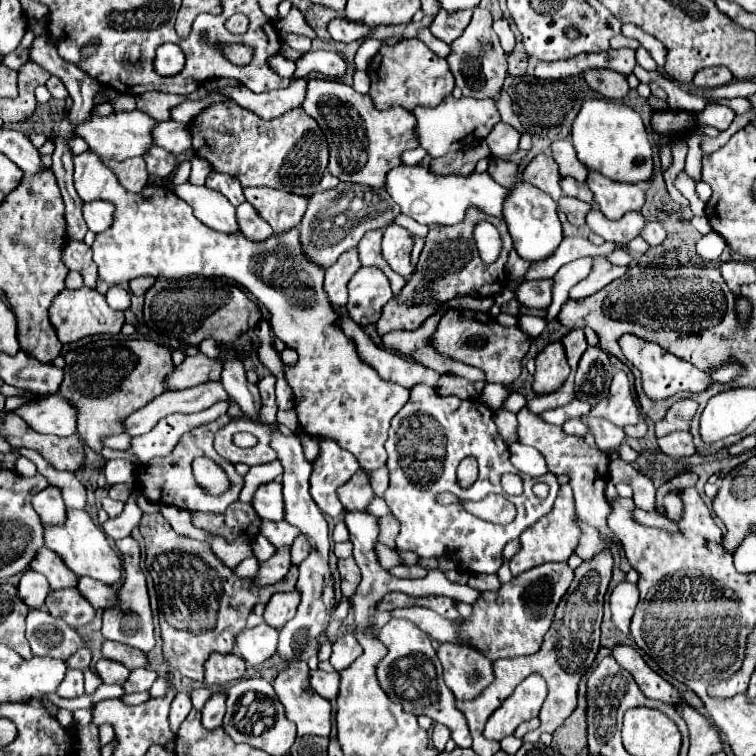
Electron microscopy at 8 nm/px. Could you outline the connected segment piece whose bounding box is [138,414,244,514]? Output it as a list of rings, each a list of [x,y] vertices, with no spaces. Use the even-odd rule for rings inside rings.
[[[224,414],[224,416],[220,416],[218,420],[214,420],[214,422],[210,422],[210,424],[204,424],[204,426],[198,426],[198,428],[186,432],[186,434],[180,438],[178,446],[174,448],[174,452],[172,452],[170,456],[166,456],[166,458],[154,458],[154,460],[150,460],[146,466],[142,466],[142,468],[140,468],[140,476],[138,476],[138,482],[140,482],[140,486],[142,486],[144,496],[146,496],[150,502],[154,502],[154,504],[168,504],[168,506],[184,508],[184,510],[190,510],[190,512],[200,510],[200,512],[214,512],[214,514],[222,514],[232,502],[236,502],[236,500],[238,500],[238,494],[240,494],[240,490],[242,490],[242,486],[244,486],[244,478],[238,476],[236,470],[234,470],[234,466],[232,466],[230,462],[222,460],[222,458],[216,454],[214,446],[212,446],[216,430],[222,428],[222,426],[224,426],[226,422],[230,422],[230,420],[232,420],[232,418],[230,418],[228,414]],[[198,456],[212,458],[212,460],[226,472],[226,476],[228,476],[228,480],[230,480],[230,488],[228,488],[224,494],[220,494],[220,496],[208,494],[210,500],[202,500],[202,488],[200,488],[198,482],[194,480],[192,468],[190,468],[192,460],[198,458]]]

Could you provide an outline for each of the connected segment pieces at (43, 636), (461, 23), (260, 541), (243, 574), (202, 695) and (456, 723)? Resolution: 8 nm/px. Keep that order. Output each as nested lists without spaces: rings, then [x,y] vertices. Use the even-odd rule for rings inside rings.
[[[44,608],[30,610],[26,618],[26,640],[34,656],[50,656],[58,660],[70,658],[84,646],[84,640],[64,620],[54,618]]]
[[[440,10],[430,26],[430,32],[442,42],[452,44],[452,40],[462,36],[464,28],[470,24],[470,18],[472,18],[472,10],[462,10],[462,12],[452,12],[452,14]]]
[[[258,534],[258,536],[254,538],[252,550],[254,550],[254,556],[256,556],[258,560],[268,560],[268,558],[272,556],[272,552],[276,552],[276,548],[274,548],[268,540],[264,540],[262,534]]]
[[[252,556],[252,558],[246,558],[246,560],[234,570],[234,574],[240,576],[240,578],[252,578],[252,576],[256,574],[256,570],[258,570],[258,560]]]
[[[198,688],[198,690],[192,690],[190,692],[190,700],[192,700],[192,708],[196,710],[202,710],[204,702],[212,696],[212,692],[208,688]]]
[[[392,618],[382,630],[380,630],[380,640],[388,646],[388,654],[380,660],[376,676],[384,692],[390,696],[392,702],[400,704],[406,712],[412,712],[416,716],[426,714],[434,722],[440,722],[452,730],[452,740],[460,748],[470,748],[472,738],[464,720],[464,714],[456,708],[456,698],[452,690],[444,684],[442,680],[442,666],[436,656],[436,650],[432,648],[432,642],[426,632],[422,632],[416,624],[402,620],[402,618]]]

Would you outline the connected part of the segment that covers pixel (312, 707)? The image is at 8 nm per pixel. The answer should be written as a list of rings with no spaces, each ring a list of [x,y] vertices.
[[[292,662],[274,682],[274,690],[280,698],[280,702],[286,708],[288,720],[292,720],[298,726],[298,736],[322,736],[328,738],[332,730],[332,706],[328,700],[324,700],[320,694],[312,692],[312,686],[308,684],[308,666],[304,662]]]

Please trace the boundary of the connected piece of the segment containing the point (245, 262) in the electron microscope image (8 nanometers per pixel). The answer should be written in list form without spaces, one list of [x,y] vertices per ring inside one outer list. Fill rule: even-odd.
[[[74,137],[69,144],[72,154],[76,155],[74,188],[78,196],[84,202],[110,200],[116,206],[114,224],[106,232],[96,234],[96,242],[92,244],[98,276],[108,284],[124,284],[138,276],[164,276],[167,279],[222,276],[238,282],[270,310],[270,326],[274,336],[298,352],[296,364],[284,366],[284,380],[294,392],[294,408],[298,412],[300,426],[310,436],[330,438],[340,448],[354,454],[366,474],[384,466],[384,442],[388,438],[390,420],[406,404],[410,388],[380,378],[372,366],[362,362],[356,352],[356,344],[336,324],[338,316],[328,304],[322,288],[324,270],[310,264],[302,256],[296,236],[298,232],[290,230],[288,234],[278,238],[272,236],[262,244],[248,242],[242,234],[228,236],[216,232],[204,226],[192,214],[192,208],[172,190],[162,186],[146,186],[140,194],[126,192],[112,170],[104,166],[100,156],[87,150],[88,145],[82,138]],[[286,236],[296,236],[296,246],[290,246]],[[290,248],[296,248],[296,288],[292,290],[282,286],[282,280],[286,280],[284,272],[282,278],[262,276],[264,258],[284,252],[284,258],[288,260]]]

